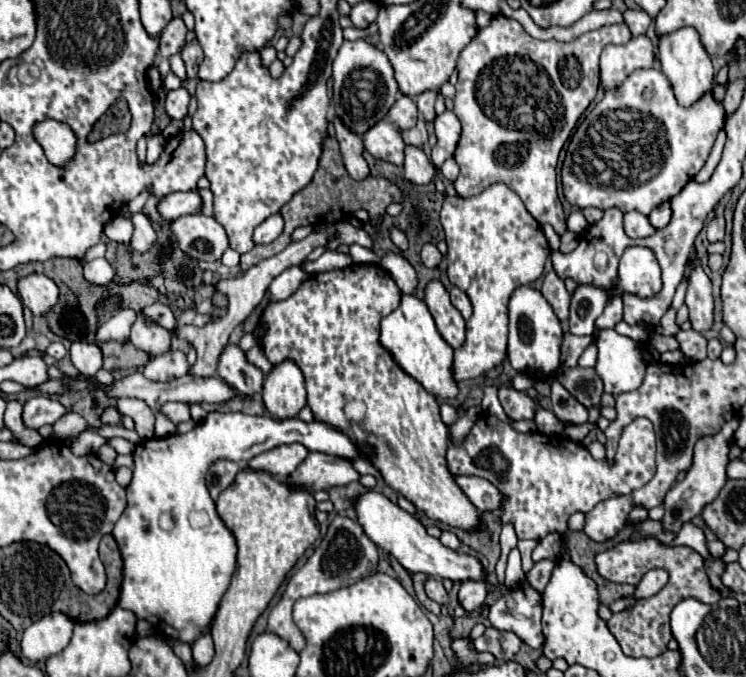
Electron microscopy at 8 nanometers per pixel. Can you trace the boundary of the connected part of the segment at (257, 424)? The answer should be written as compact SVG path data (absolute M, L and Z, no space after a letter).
M210 412L206 416L206 422L196 424L194 430L186 434L140 440L134 450L134 476L130 486L126 488L128 506L112 530L112 536L116 538L124 560L124 580L120 586L118 606L134 612L140 620L148 620L154 628L160 628L164 636L180 638L188 644L192 644L202 632L206 632L236 566L236 538L218 516L214 500L204 482L208 464L212 464L212 460L216 458L228 458L246 464L258 454L292 442L300 442L308 450L332 452L334 456L348 460L368 460L372 456L370 444L354 442L348 434L326 422L302 422L300 418L278 420L272 416L246 416L240 412Z

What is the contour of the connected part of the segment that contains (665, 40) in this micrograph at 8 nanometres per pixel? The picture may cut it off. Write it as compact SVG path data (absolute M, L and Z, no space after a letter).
M686 26L686 28L680 28L676 32L660 36L658 38L658 58L662 64L662 72L672 82L674 94L676 94L680 104L688 106L688 104L696 102L704 92L712 90L712 86L714 86L712 84L712 76L714 76L712 62L710 62L708 52L702 46L702 40L700 40L700 34L696 32L696 28Z

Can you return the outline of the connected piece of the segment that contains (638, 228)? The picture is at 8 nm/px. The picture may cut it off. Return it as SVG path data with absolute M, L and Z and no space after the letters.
M636 210L624 214L624 228L630 238L648 238L656 232L656 228L650 224L648 216L644 216L642 212L636 212Z

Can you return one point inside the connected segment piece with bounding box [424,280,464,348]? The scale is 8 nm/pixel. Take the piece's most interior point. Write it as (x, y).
(450, 324)

